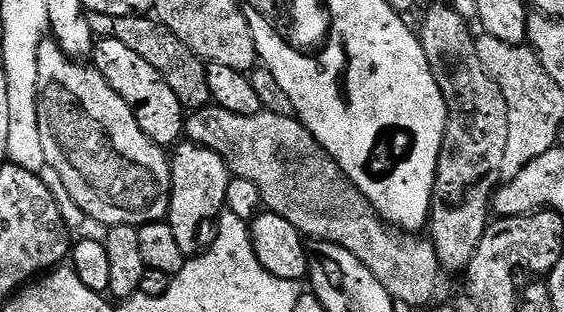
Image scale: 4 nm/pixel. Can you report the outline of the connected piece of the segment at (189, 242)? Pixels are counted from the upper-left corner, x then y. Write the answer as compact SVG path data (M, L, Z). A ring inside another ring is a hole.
M198 140L186 141L179 141L176 146L178 151L173 151L172 154L174 175L170 189L168 221L176 232L182 250L194 252L199 249L198 241L201 238L209 239L218 229L218 223L227 209L226 197L232 171L214 146L205 145Z

